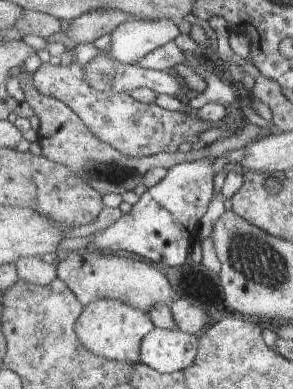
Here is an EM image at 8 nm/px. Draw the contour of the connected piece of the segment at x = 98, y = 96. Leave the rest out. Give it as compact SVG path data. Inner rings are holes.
M44 63L33 79L38 91L64 101L100 140L115 146L126 156L135 158L175 152L183 142L195 142L199 134L213 126L194 112L171 112L156 104L139 102L125 92L100 92L89 86L83 76L80 64L53 66Z

